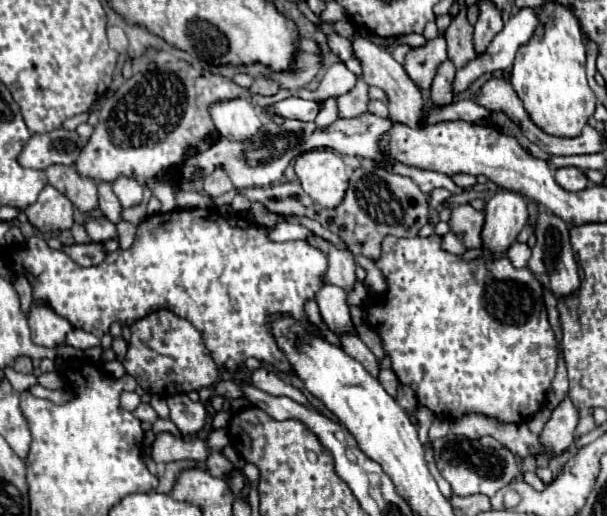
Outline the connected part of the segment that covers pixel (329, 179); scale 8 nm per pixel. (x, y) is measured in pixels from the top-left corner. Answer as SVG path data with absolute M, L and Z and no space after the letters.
M310 150L296 158L296 176L306 194L320 206L334 208L348 188L348 168L332 150Z

